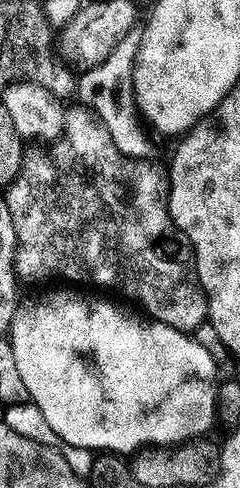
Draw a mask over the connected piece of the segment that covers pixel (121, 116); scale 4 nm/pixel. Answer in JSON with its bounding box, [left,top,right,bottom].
[76,46,140,153]

